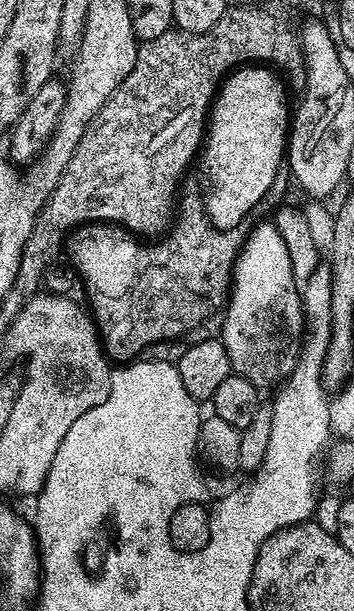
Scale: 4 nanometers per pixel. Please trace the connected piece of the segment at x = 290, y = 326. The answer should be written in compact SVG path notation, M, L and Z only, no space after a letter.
M275 222L258 224L243 240L232 269L232 289L223 315L220 339L235 374L246 377L257 389L265 389L283 384L294 373L306 334L302 291L290 269L290 256Z

